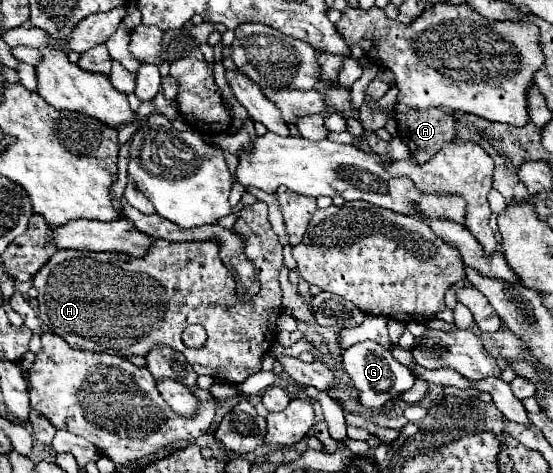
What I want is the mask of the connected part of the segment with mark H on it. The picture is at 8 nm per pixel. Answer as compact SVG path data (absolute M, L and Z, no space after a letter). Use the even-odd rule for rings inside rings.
M255 202L241 210L241 216L233 228L233 232L245 238L245 254L253 260L257 278L261 280L261 290L249 300L243 300L235 294L235 278L233 274L219 262L217 244L215 242L167 242L155 240L153 248L145 258L127 258L125 254L111 252L77 252L77 250L59 250L47 266L33 278L33 286L39 292L39 316L51 328L53 334L61 336L69 346L79 350L107 352L119 354L123 358L129 356L145 356L151 346L165 344L173 350L185 354L187 362L193 366L197 374L213 376L215 380L223 380L229 384L241 384L251 374L261 370L261 360L267 350L277 340L277 318L281 310L281 286L279 286L279 268L283 266L281 242L271 230L267 222L267 206L263 202ZM201 324L207 330L205 348L187 348L181 340L183 326Z

